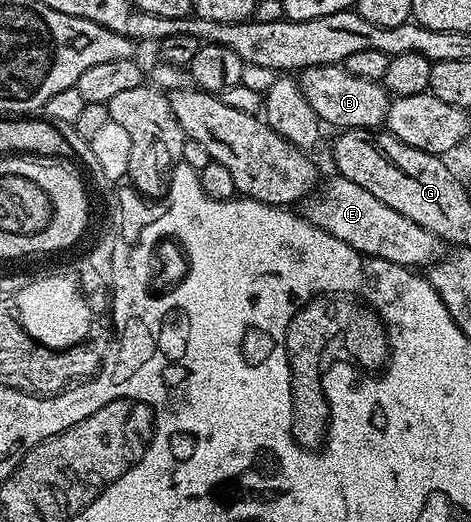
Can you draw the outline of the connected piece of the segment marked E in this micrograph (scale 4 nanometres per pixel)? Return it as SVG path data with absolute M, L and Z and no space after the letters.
M332 175L324 186L321 184L318 191L303 202L302 207L302 215L314 223L314 227L334 235L334 239L342 239L342 243L367 257L386 259L390 263L409 267L428 267L446 253L445 242L438 235L426 231L426 227L418 227L418 223L394 211L394 207L386 207L386 203L374 199L374 195L358 187L358 183L339 175Z

